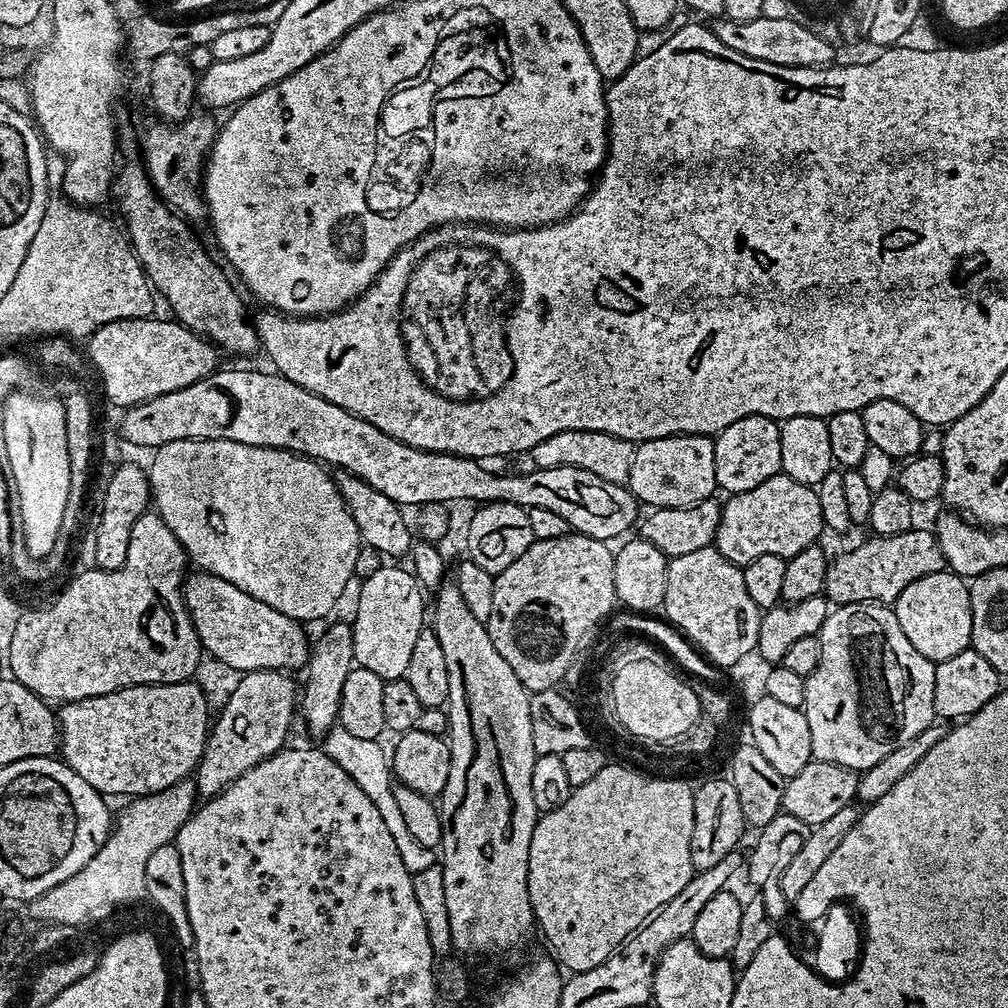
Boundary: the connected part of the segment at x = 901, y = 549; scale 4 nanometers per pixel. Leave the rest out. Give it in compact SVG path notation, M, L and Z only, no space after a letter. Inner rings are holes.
M916 526L906 534L891 537L869 535L867 539L829 563L823 595L833 605L875 602L892 606L910 582L931 572L945 571L944 555L936 541L935 531L928 529L927 532Z

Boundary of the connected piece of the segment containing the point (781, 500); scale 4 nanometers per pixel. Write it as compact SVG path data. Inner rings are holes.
M771 476L762 482L762 486L729 495L727 499L720 509L714 547L735 564L749 564L754 562L754 558L762 558L762 554L778 554L785 558L802 554L802 550L821 539L820 535L825 535L822 506L818 506L815 487L794 482L794 478L789 476Z

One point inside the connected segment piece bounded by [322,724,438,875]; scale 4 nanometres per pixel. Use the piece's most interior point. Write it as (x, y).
(365, 760)

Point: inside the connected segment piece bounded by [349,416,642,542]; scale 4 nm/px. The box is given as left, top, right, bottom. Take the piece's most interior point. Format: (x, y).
(592, 507)

